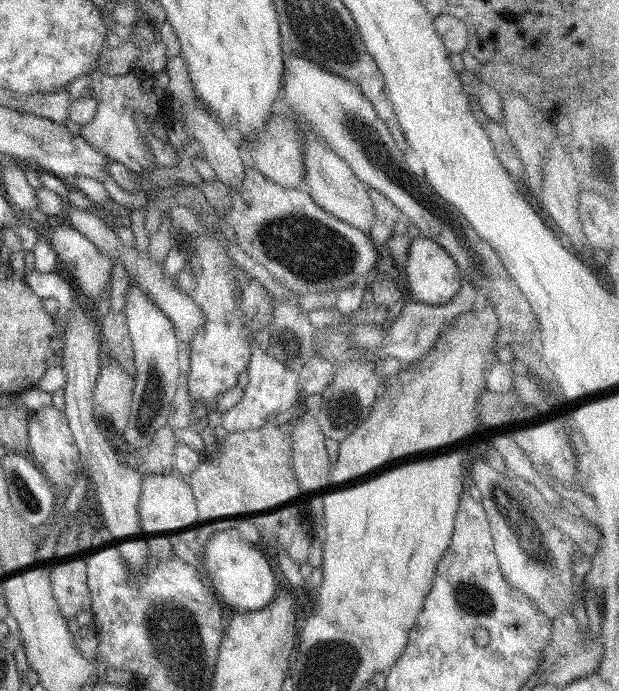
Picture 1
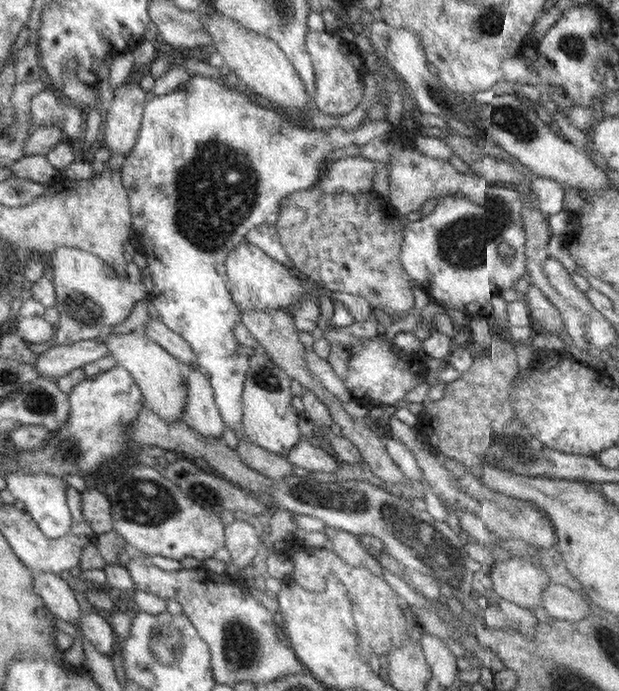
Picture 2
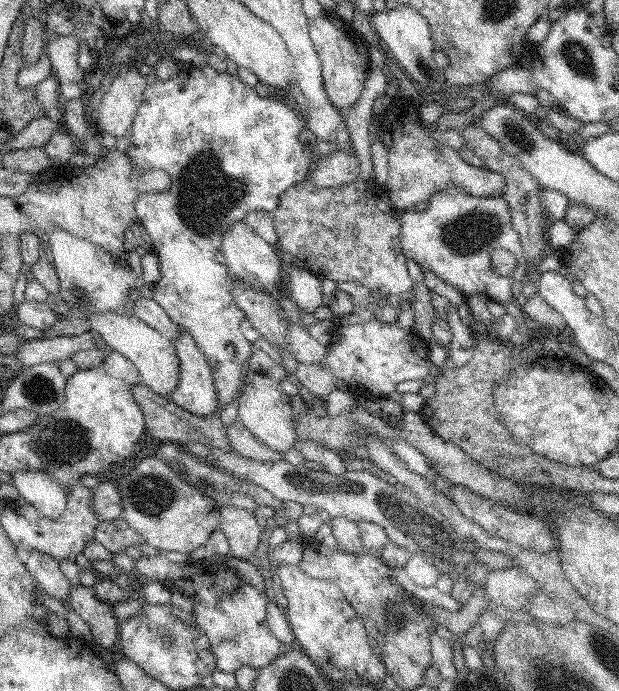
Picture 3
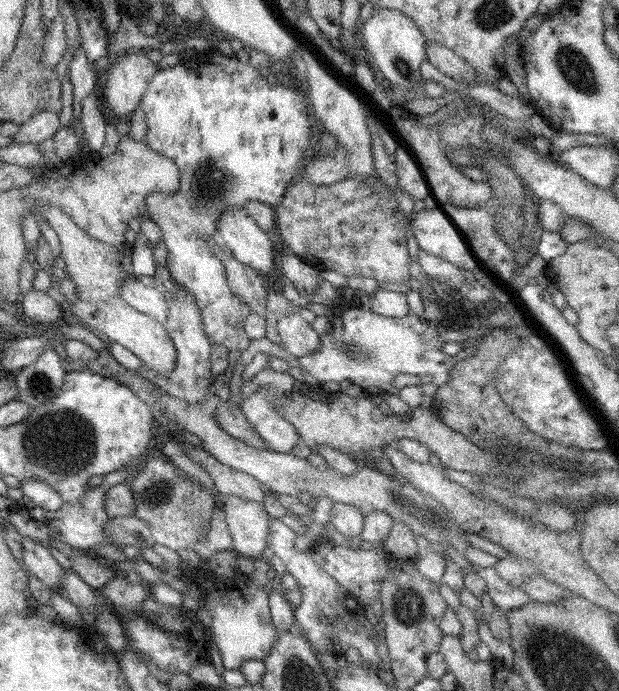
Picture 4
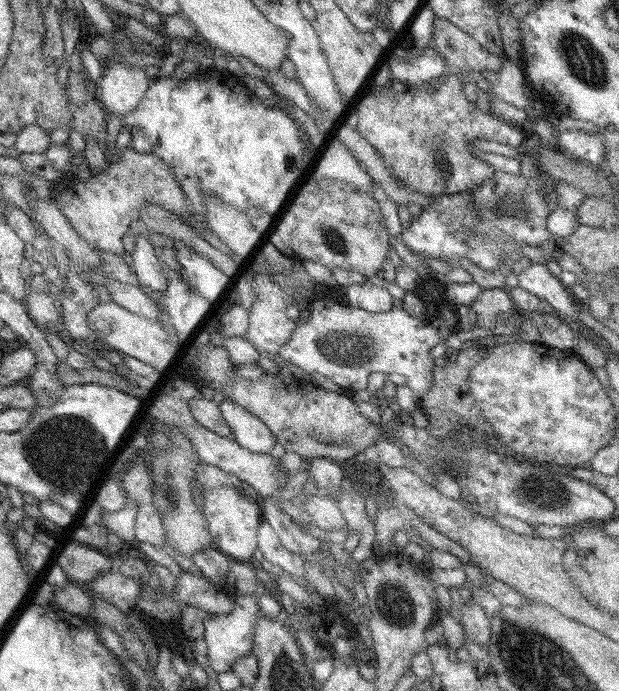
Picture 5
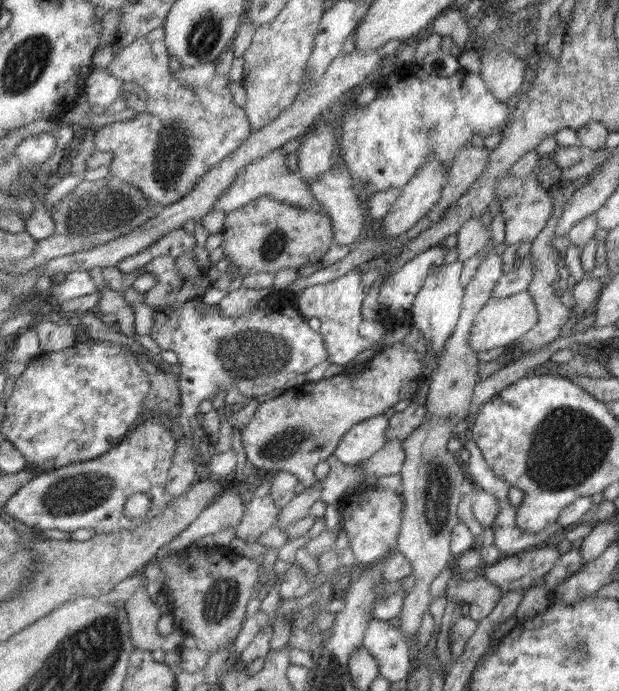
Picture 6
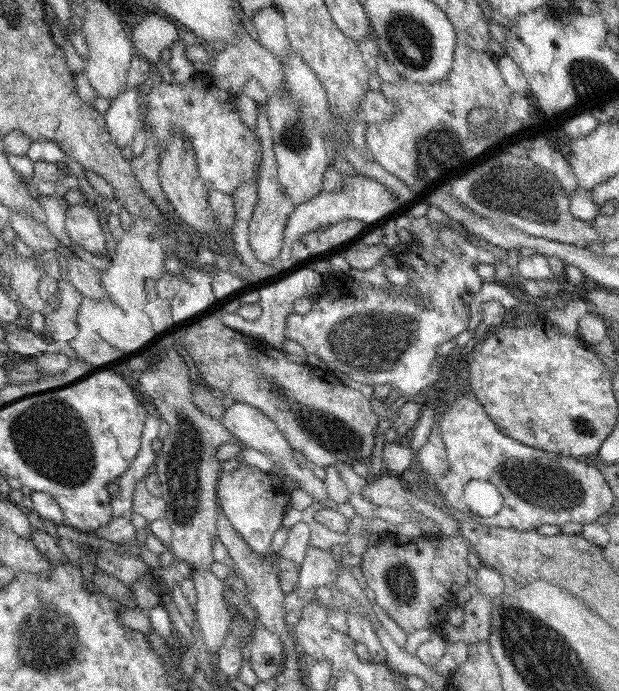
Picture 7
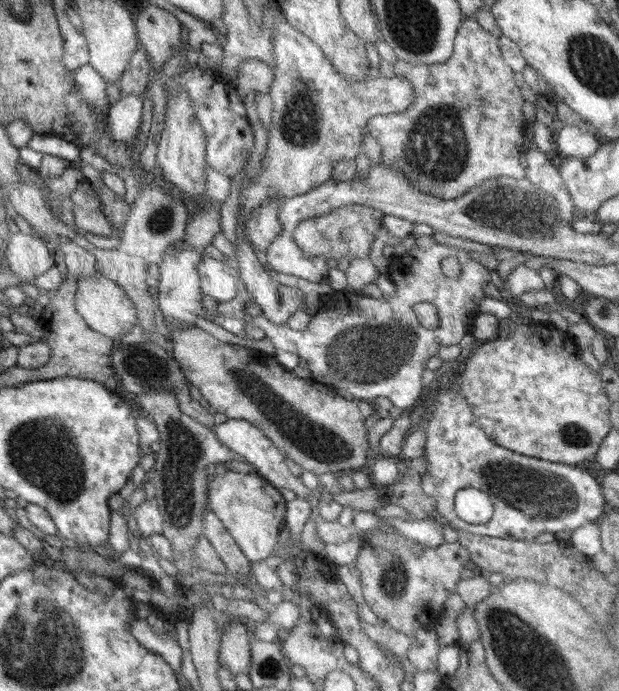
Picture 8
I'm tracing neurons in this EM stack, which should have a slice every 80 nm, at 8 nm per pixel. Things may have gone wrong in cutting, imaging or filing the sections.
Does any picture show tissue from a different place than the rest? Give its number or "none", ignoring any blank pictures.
1

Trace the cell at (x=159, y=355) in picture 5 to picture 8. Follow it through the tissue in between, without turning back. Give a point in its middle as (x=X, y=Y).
(x=108, y=311)

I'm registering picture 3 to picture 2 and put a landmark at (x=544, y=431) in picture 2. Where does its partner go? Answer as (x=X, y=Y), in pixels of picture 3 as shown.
(x=543, y=441)

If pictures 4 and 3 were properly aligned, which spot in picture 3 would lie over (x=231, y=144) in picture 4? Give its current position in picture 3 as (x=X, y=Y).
(x=222, y=152)

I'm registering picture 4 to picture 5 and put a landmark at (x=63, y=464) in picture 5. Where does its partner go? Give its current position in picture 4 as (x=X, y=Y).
(x=51, y=453)

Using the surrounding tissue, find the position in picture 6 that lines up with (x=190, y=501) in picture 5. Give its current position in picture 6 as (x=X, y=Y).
(x=416, y=509)

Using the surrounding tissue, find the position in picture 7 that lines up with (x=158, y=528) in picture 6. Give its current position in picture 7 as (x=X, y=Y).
(x=466, y=520)

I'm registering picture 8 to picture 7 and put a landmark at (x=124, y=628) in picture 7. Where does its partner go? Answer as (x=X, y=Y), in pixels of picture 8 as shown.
(x=118, y=637)

